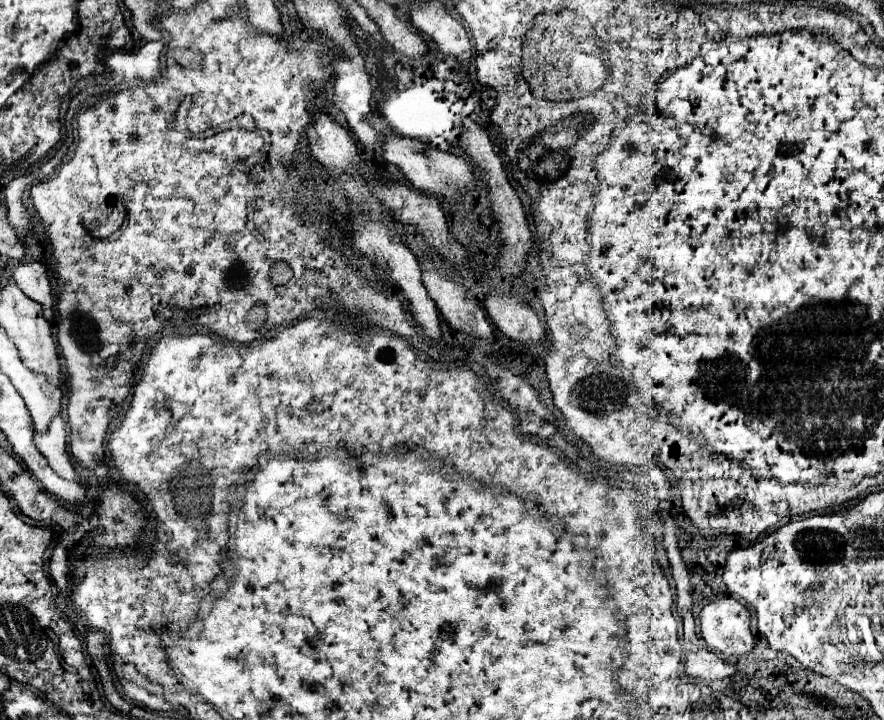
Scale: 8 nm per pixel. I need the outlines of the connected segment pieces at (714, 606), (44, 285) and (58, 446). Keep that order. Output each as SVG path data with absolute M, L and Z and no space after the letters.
M730 596L714 598L700 612L700 630L708 648L726 656L742 656L754 648L750 612Z
M18 262L18 266L12 270L12 278L26 296L42 304L44 318L52 322L54 292L46 268L40 262Z
M56 416L50 424L50 430L46 434L36 432L36 448L46 456L48 464L54 468L54 472L66 480L82 482L80 472L74 468L70 454L66 452L66 424L60 416Z

